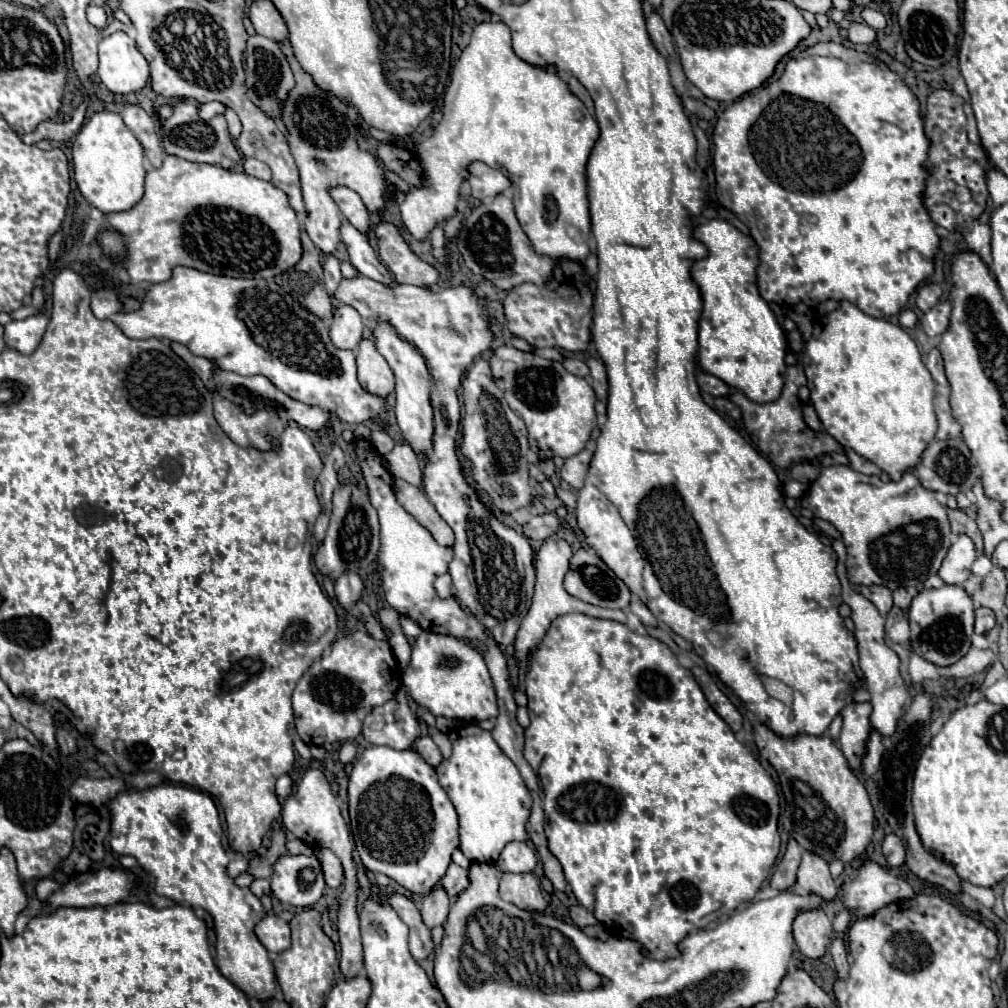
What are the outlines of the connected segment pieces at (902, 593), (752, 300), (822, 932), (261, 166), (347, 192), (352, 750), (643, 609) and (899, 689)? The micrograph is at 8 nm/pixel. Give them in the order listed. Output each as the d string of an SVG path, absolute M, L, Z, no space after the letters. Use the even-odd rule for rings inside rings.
M900 588L900 590L894 592L894 604L900 606L902 610L906 610L906 608L910 606L910 602L912 602L912 598L914 598L916 594L918 594L916 588Z
M718 217L698 225L694 238L708 248L708 256L694 262L690 270L704 302L698 330L700 366L744 392L752 402L774 402L784 386L788 344L780 322L756 288L756 244L736 226Z
M822 908L800 910L794 918L794 940L800 952L808 958L820 958L830 944L834 930Z
M246 158L244 160L244 170L250 174L250 176L256 176L260 180L270 180L270 168L268 164L256 160L256 158Z
M334 186L328 192L332 194L332 200L338 204L340 212L346 216L346 220L350 224L354 224L360 232L366 234L370 230L370 216L368 216L368 210L366 210L362 198L346 186Z
M344 742L344 744L340 746L338 754L340 754L340 762L344 762L344 764L352 762L354 756L356 756L356 744L354 744L354 742Z
M632 596L630 610L632 610L640 620L642 620L644 626L656 626L656 618L654 618L654 614L648 610L648 606L644 606L644 602L640 602L640 598Z
M834 540L832 542L832 548L836 550L838 554L838 578L840 578L840 584L842 584L842 600L852 608L852 620L856 624L856 630L854 630L854 636L858 640L858 652L860 652L860 668L866 676L866 690L870 692L872 696L872 716L870 716L870 724L874 730L878 730L882 736L888 736L896 730L896 724L898 724L898 718L902 716L902 710L904 706L908 704L908 692L906 692L906 686L900 678L900 660L896 656L896 652L892 652L888 646L886 646L886 640L884 640L884 616L876 610L876 606L866 600L862 594L854 592L852 584L848 582L846 578L846 546L842 540Z

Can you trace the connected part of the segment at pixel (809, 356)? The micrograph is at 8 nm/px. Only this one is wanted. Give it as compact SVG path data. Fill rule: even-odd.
M844 300L838 310L822 318L822 326L814 328L806 346L802 366L808 378L810 400L824 430L842 446L872 460L890 476L890 480L898 482L908 468L920 462L928 442L936 434L936 416L932 406L934 382L920 360L916 342L900 326L872 318Z

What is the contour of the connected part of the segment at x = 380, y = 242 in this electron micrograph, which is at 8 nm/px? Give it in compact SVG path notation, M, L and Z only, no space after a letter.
M380 220L370 234L376 240L380 260L388 266L394 280L420 280L420 286L434 286L438 282L440 272L410 250L392 222Z

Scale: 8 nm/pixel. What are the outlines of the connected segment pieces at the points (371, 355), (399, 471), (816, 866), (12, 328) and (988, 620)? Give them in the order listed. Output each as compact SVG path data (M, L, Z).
M372 338L360 340L356 364L358 364L358 380L368 392L388 396L394 390L394 374L384 356L376 350Z
M396 442L396 448L384 456L386 466L392 476L406 480L412 486L422 486L422 470L420 460L414 450L406 442Z
M802 852L802 864L798 868L798 884L810 892L820 896L824 902L832 902L838 896L838 886L828 872L828 864L810 852Z
M36 314L24 320L12 320L10 324L4 326L6 328L4 332L6 346L16 348L22 354L30 354L40 344L46 326L48 326L46 314Z
M976 608L976 634L986 634L994 628L996 616L988 608Z

